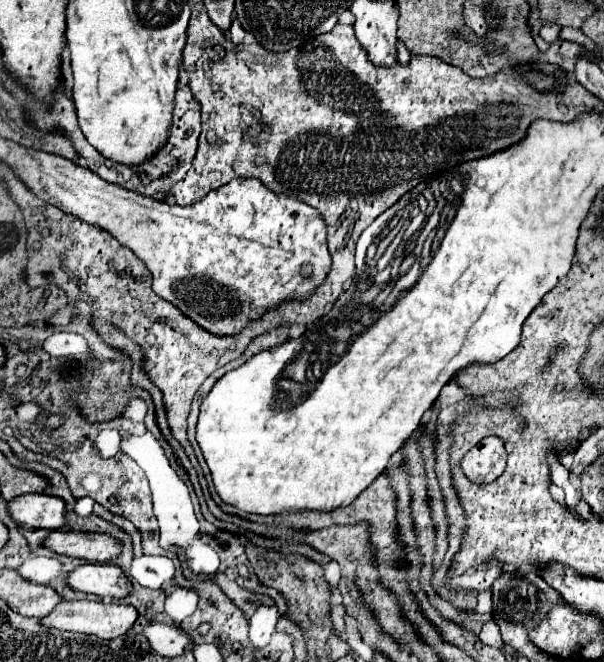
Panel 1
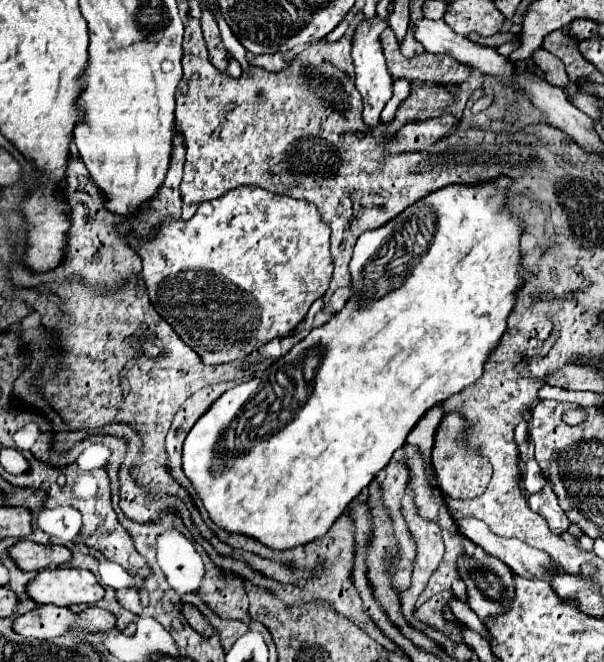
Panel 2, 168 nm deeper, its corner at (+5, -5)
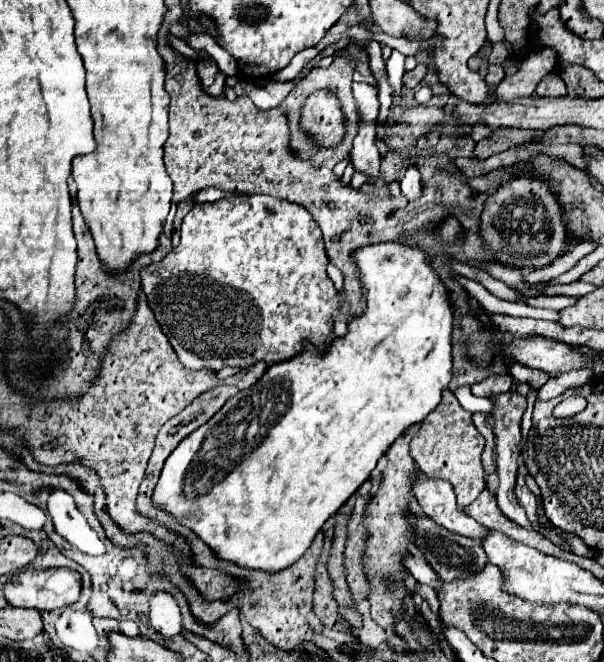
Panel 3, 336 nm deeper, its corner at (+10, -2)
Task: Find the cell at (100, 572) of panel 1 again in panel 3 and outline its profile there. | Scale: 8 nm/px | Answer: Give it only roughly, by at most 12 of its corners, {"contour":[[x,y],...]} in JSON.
{"contour":[[70,569],[20,571],[4,599],[20,609],[72,605],[82,591]]}

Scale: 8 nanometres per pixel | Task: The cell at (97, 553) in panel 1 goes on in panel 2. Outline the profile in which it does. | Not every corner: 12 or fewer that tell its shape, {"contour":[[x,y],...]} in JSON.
{"contour":[[19,540],[9,548],[21,570],[63,566],[67,546]]}

